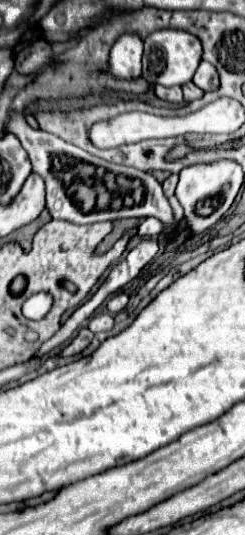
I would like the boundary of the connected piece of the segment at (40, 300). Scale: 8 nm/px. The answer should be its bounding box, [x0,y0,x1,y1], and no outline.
[23,292,53,320]

